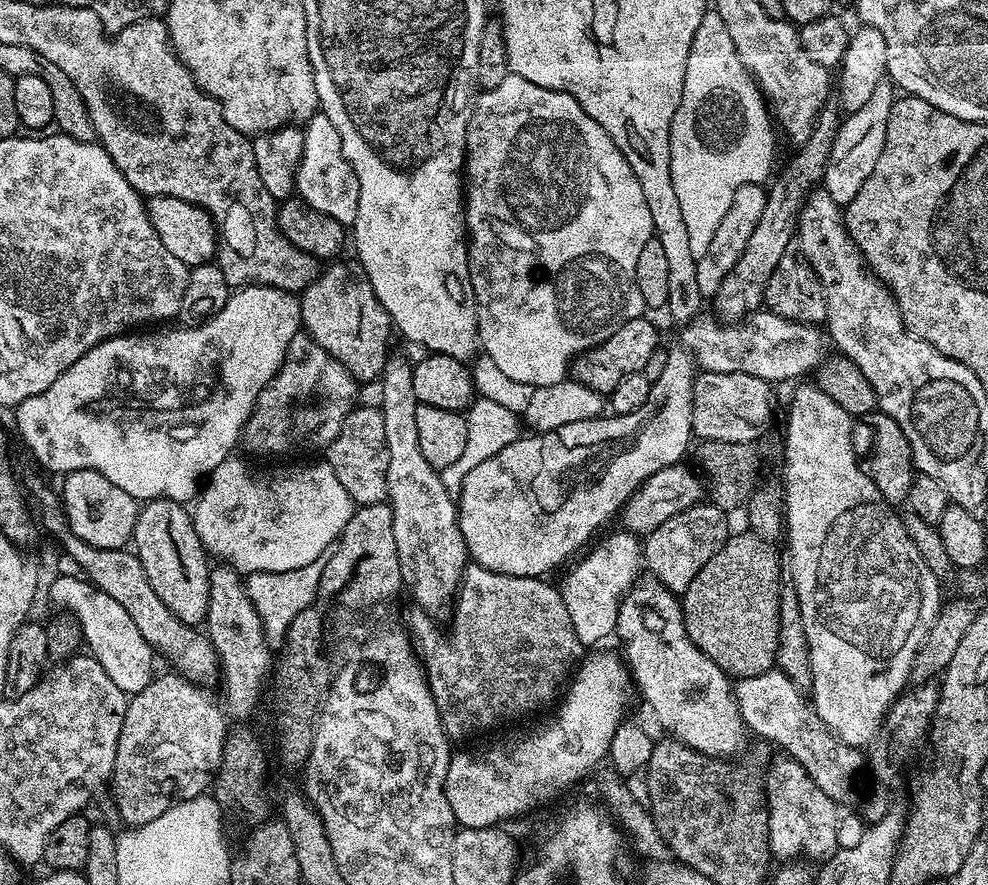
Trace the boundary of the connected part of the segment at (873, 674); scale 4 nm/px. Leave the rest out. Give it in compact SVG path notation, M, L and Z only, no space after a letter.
M809 386L793 394L784 440L782 513L786 538L788 536L788 556L792 559L790 578L797 586L802 626L809 646L811 699L822 722L838 740L849 748L863 749L864 744L873 743L872 735L881 731L889 708L909 683L907 680L912 676L914 658L942 607L942 581L933 574L930 566L926 566L926 562L922 562L918 546L910 542L908 532L900 532L894 518L882 516L882 526L888 524L882 532L856 530L866 526L858 522L862 518L860 514L870 516L884 499L882 494L878 494L878 486L874 486L861 461L860 464L856 461L852 424L853 417L822 389Z

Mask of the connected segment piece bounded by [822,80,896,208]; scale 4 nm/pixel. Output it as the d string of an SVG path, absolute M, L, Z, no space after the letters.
M886 80L874 86L873 94L861 109L849 113L840 123L840 128L835 136L834 145L827 159L826 170L822 187L830 194L834 202L844 208L857 196L862 188L862 183L874 170L878 157L885 146L886 125L890 118L890 107L896 101L895 87Z

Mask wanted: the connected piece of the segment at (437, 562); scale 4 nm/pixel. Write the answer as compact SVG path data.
M390 362L380 375L389 464L387 501L394 514L394 540L403 587L412 591L415 603L429 616L440 618L449 611L454 593L460 587L470 557L459 523L459 511L453 495L445 488L441 473L426 462L418 446L417 398L412 367L409 363Z

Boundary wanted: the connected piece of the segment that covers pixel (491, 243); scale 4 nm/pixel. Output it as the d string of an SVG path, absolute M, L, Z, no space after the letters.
M511 74L498 86L481 91L475 97L472 105L472 116L468 120L468 133L466 134L466 243L468 245L468 269L470 270L470 286L474 286L474 298L476 299L476 330L479 347L482 352L485 352L492 359L493 366L506 379L513 380L516 384L528 384L529 389L549 388L555 384L562 384L569 379L570 365L573 361L592 348L596 348L602 342L606 342L615 332L622 330L622 326L626 326L626 322L641 319L645 315L646 307L643 302L642 292L639 290L638 282L635 278L635 270L638 269L638 256L642 253L642 248L653 236L650 209L646 206L646 194L642 194L642 185L638 183L638 178L634 174L630 162L626 162L622 150L618 150L618 146L614 146L610 134L606 134L606 130L602 130L602 126L598 126L598 122L594 122L594 118L590 118L590 114L586 114L586 110L582 110L582 106L574 97L558 90L546 90L546 86L534 86L534 82L526 82L526 78L518 78Z

